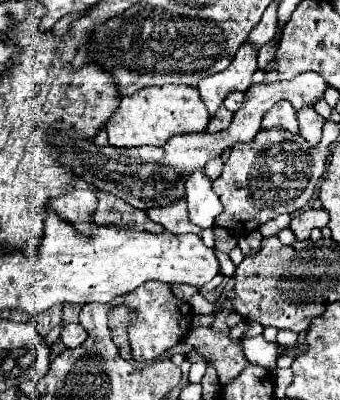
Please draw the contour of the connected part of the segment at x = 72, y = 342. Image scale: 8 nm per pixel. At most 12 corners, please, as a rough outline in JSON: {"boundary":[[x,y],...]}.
{"boundary":[[66,324],[60,340],[66,348],[76,348],[88,332],[80,324]]}

